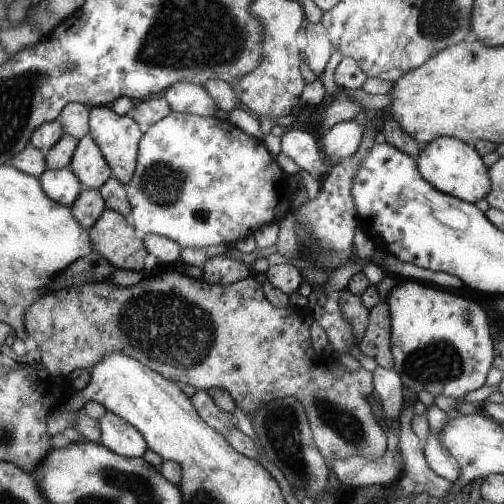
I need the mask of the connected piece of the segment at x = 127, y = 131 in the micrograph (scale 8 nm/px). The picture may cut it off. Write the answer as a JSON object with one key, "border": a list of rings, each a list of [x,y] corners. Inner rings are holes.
{"border":[[[91,107],[89,114],[89,135],[101,147],[101,152],[108,161],[116,177],[122,184],[127,185],[136,174],[137,152],[140,150],[140,138],[143,129],[138,128],[138,123],[127,115],[119,115],[108,107]]]}

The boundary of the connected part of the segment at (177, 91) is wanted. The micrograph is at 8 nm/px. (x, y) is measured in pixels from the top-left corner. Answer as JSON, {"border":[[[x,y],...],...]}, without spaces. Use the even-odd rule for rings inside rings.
{"border":[[[180,81],[168,87],[162,95],[169,101],[172,111],[201,117],[214,117],[217,106],[206,89],[199,84]]]}

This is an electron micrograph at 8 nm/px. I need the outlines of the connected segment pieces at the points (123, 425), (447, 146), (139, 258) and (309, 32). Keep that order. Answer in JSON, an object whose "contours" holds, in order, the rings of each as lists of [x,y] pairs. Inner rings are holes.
{"contours":[[[[106,411],[97,423],[101,432],[100,442],[112,452],[125,457],[141,457],[147,451],[140,431],[117,414]]],[[[437,136],[436,139],[422,146],[416,161],[421,175],[434,188],[443,193],[449,193],[450,196],[475,204],[476,201],[485,198],[487,192],[490,192],[489,165],[484,164],[482,157],[475,151],[472,144],[454,137]]],[[[108,207],[101,218],[87,230],[87,233],[93,250],[102,254],[114,268],[141,272],[144,270],[144,258],[148,256],[147,248],[136,236],[136,229],[130,224],[130,220],[126,220],[122,214]]],[[[321,23],[306,25],[304,49],[307,64],[312,70],[312,78],[318,78],[324,72],[335,46],[332,44],[326,27]]]]}

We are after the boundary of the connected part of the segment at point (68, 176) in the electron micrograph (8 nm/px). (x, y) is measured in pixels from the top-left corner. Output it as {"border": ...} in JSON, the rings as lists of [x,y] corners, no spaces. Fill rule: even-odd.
{"border":[[[69,167],[61,169],[47,168],[39,176],[39,180],[46,194],[63,205],[72,206],[84,190],[78,176]]]}

